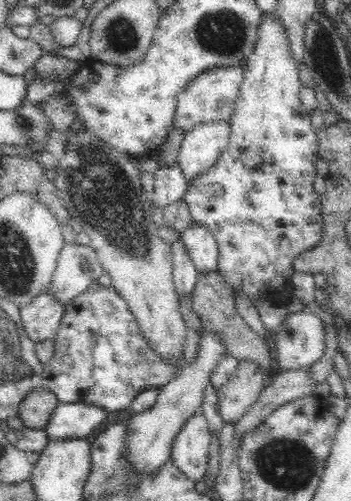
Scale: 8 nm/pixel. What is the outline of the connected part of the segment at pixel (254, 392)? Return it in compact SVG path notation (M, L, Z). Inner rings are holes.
M239 362L236 372L217 390L217 409L223 425L235 423L250 410L267 380L255 362Z

